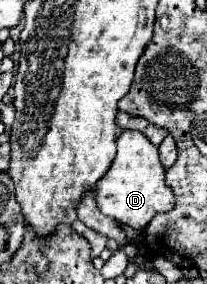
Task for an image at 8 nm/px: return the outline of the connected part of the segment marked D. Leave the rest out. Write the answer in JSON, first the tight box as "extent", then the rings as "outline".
{"extent":[92,130,174,232],"outline":[[[124,130],[118,136],[116,160],[100,182],[96,182],[92,192],[102,214],[124,222],[138,232],[144,230],[154,214],[168,212],[174,206],[174,194],[164,182],[164,168],[158,160],[158,148],[154,148],[152,142],[136,130]]]}

